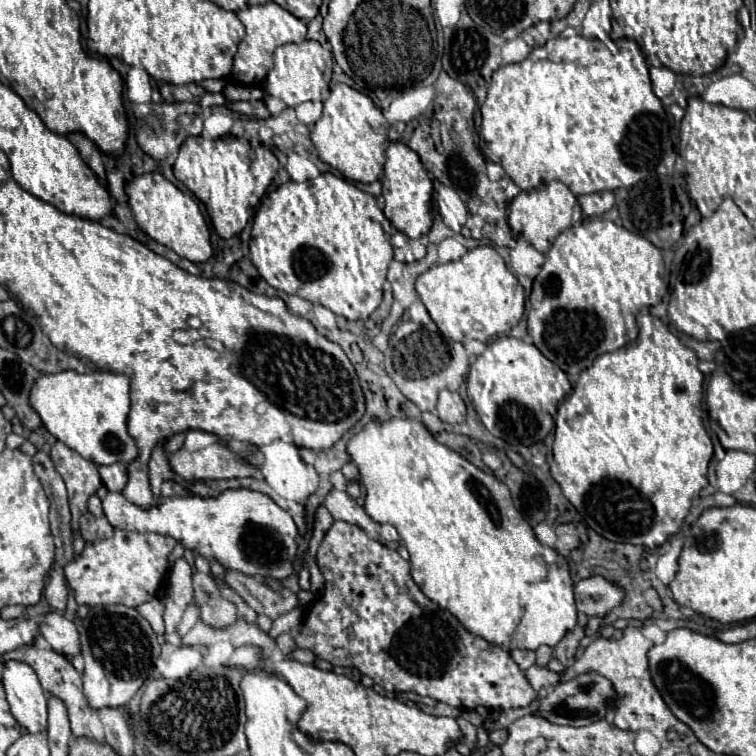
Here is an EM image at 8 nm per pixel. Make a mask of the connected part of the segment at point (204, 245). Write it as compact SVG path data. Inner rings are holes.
M153 172L133 178L127 184L127 196L137 226L143 232L147 232L153 240L165 244L167 248L175 250L181 258L187 258L195 264L207 262L213 256L211 232L201 214L199 204L193 200L193 196L181 192L175 184L171 184L163 174Z

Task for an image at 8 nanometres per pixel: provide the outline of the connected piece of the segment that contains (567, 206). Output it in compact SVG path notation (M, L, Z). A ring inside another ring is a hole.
M549 182L541 188L525 190L509 204L509 226L513 232L513 238L527 240L531 246L535 246L539 252L547 252L551 242L557 238L559 232L573 226L573 216L577 212L577 198L563 182Z

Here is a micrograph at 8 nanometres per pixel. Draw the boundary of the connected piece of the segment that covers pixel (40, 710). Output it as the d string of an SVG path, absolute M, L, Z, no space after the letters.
M7 662L3 686L17 722L31 734L47 730L47 696L41 690L35 670L23 662Z

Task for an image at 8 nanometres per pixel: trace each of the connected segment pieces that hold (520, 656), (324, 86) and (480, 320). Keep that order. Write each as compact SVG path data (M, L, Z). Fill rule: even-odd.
M511 650L511 656L523 672L535 664L535 652L531 650Z
M305 40L301 44L285 44L275 50L275 66L267 76L265 90L283 100L287 106L295 108L301 102L317 102L325 100L327 90L329 90L329 80L331 80L331 68L333 68L333 56L327 52L319 42L315 40Z
M477 246L457 262L431 266L417 278L415 290L443 338L461 344L469 340L485 342L491 336L509 334L525 312L523 286L491 246Z

